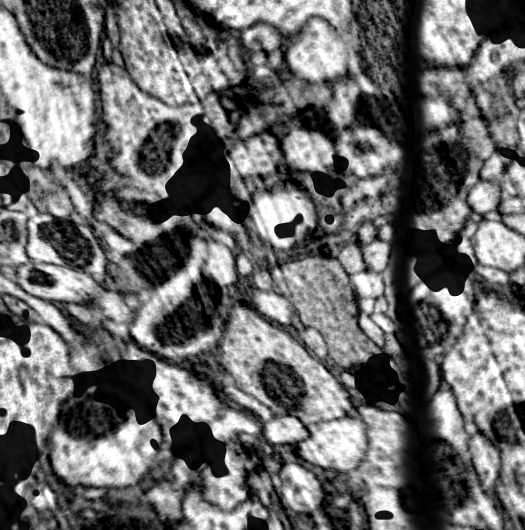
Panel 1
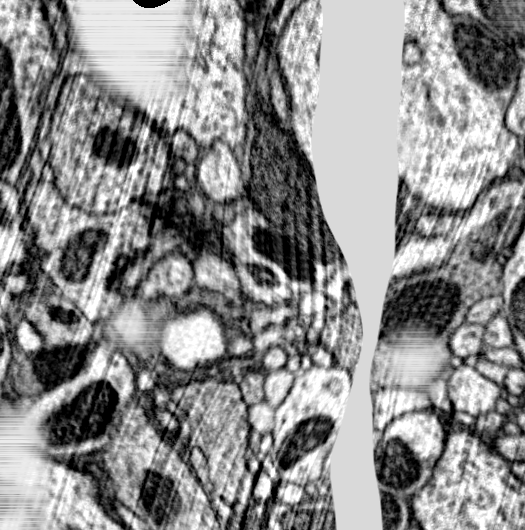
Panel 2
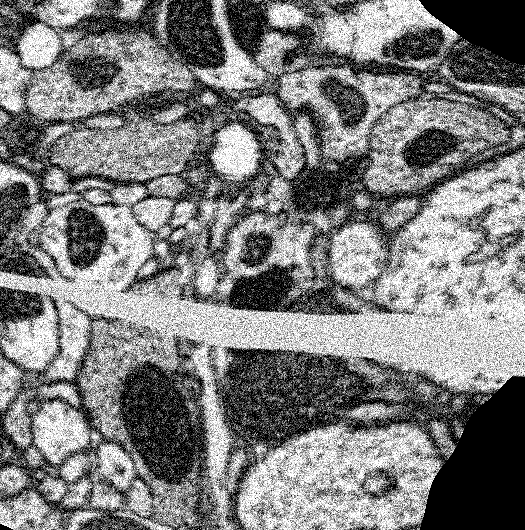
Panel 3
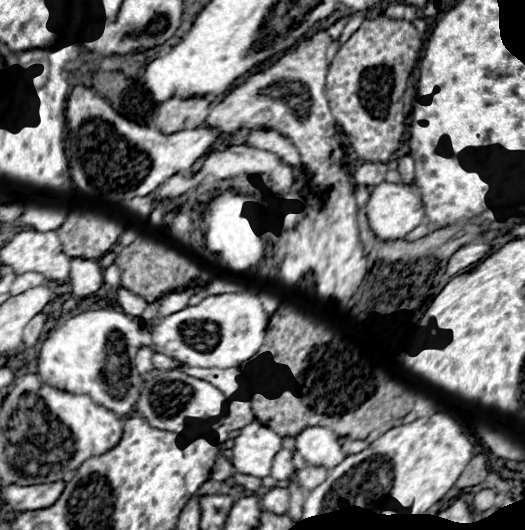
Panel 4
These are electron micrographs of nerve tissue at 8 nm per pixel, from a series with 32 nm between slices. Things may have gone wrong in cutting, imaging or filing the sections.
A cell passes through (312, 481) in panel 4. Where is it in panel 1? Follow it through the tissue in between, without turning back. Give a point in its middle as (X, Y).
(518, 177)

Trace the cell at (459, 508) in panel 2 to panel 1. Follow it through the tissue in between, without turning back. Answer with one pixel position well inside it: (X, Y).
(515, 376)

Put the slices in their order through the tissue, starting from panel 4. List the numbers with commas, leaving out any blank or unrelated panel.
4, 3, 2, 1

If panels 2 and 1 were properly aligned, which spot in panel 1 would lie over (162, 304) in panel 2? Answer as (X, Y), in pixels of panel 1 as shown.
(251, 181)

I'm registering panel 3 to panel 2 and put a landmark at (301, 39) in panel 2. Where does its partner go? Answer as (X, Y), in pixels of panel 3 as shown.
(411, 458)

